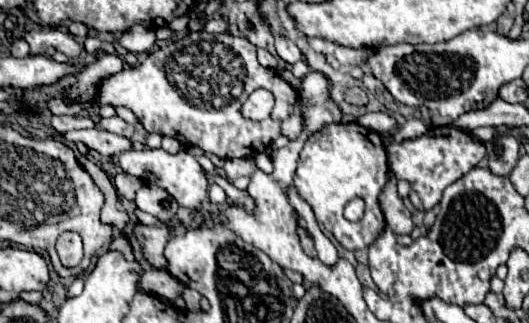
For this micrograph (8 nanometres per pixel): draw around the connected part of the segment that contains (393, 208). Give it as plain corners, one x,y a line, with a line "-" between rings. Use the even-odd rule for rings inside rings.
390,172
390,178
384,186
384,190
380,192
380,208
384,212
386,224
392,228
394,234
410,234
414,224
410,220
410,212
406,210
406,206
402,204
398,192
396,192
396,176

